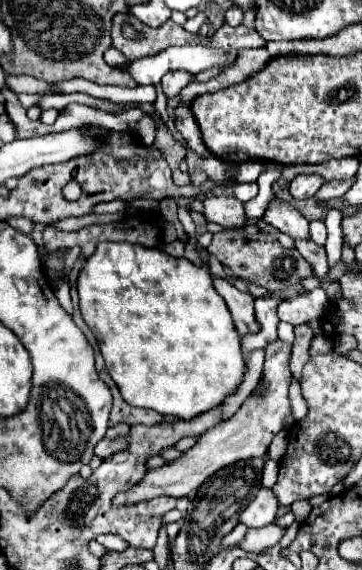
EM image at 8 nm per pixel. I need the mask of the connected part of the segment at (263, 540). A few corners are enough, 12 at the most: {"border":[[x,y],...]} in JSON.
{"border":[[276,525],[248,529],[238,547],[262,553],[276,545],[284,529]]}

